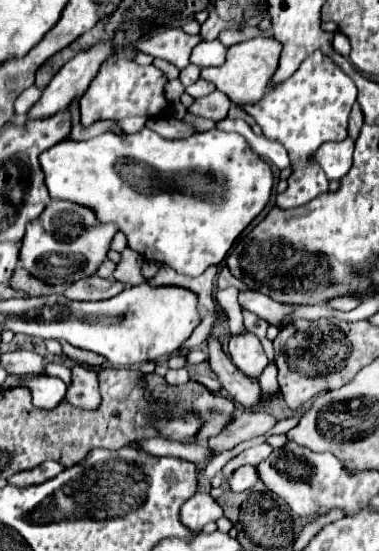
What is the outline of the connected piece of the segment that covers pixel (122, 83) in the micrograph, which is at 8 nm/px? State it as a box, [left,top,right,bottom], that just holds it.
[80,56,170,126]

